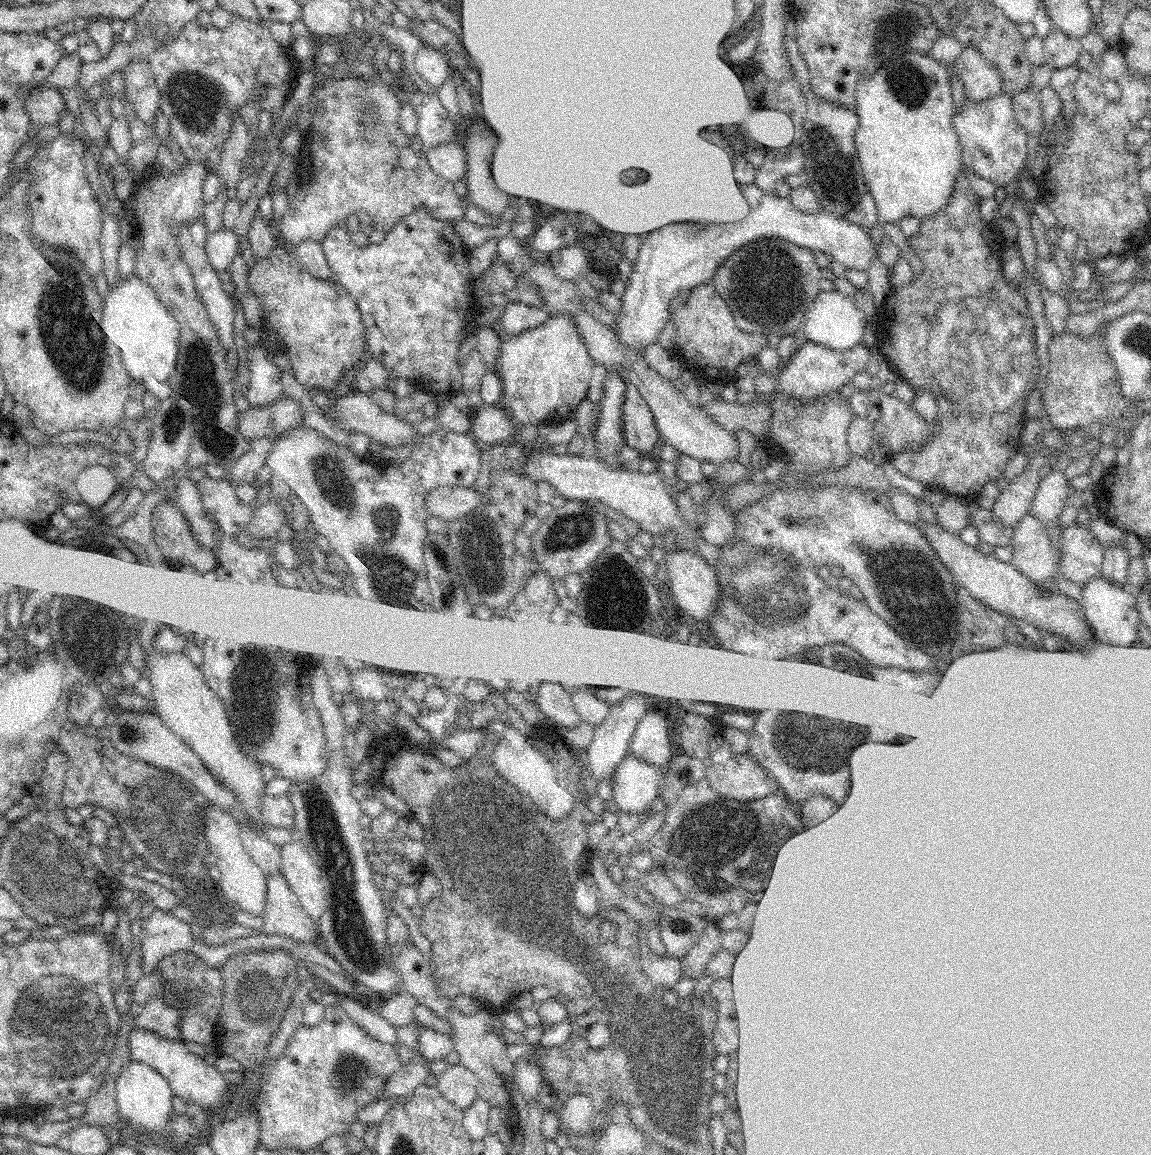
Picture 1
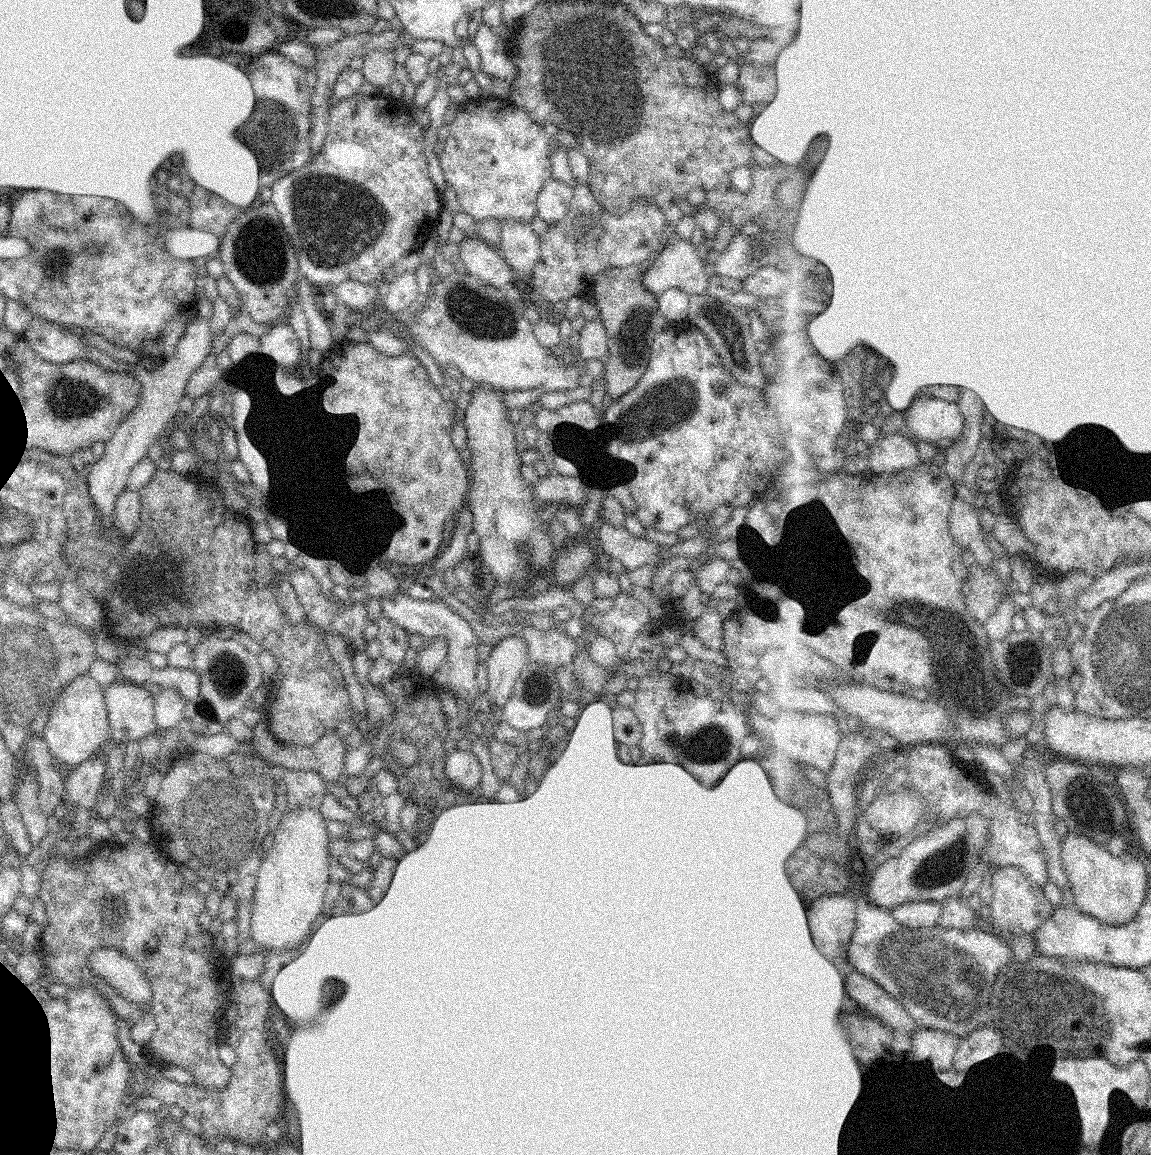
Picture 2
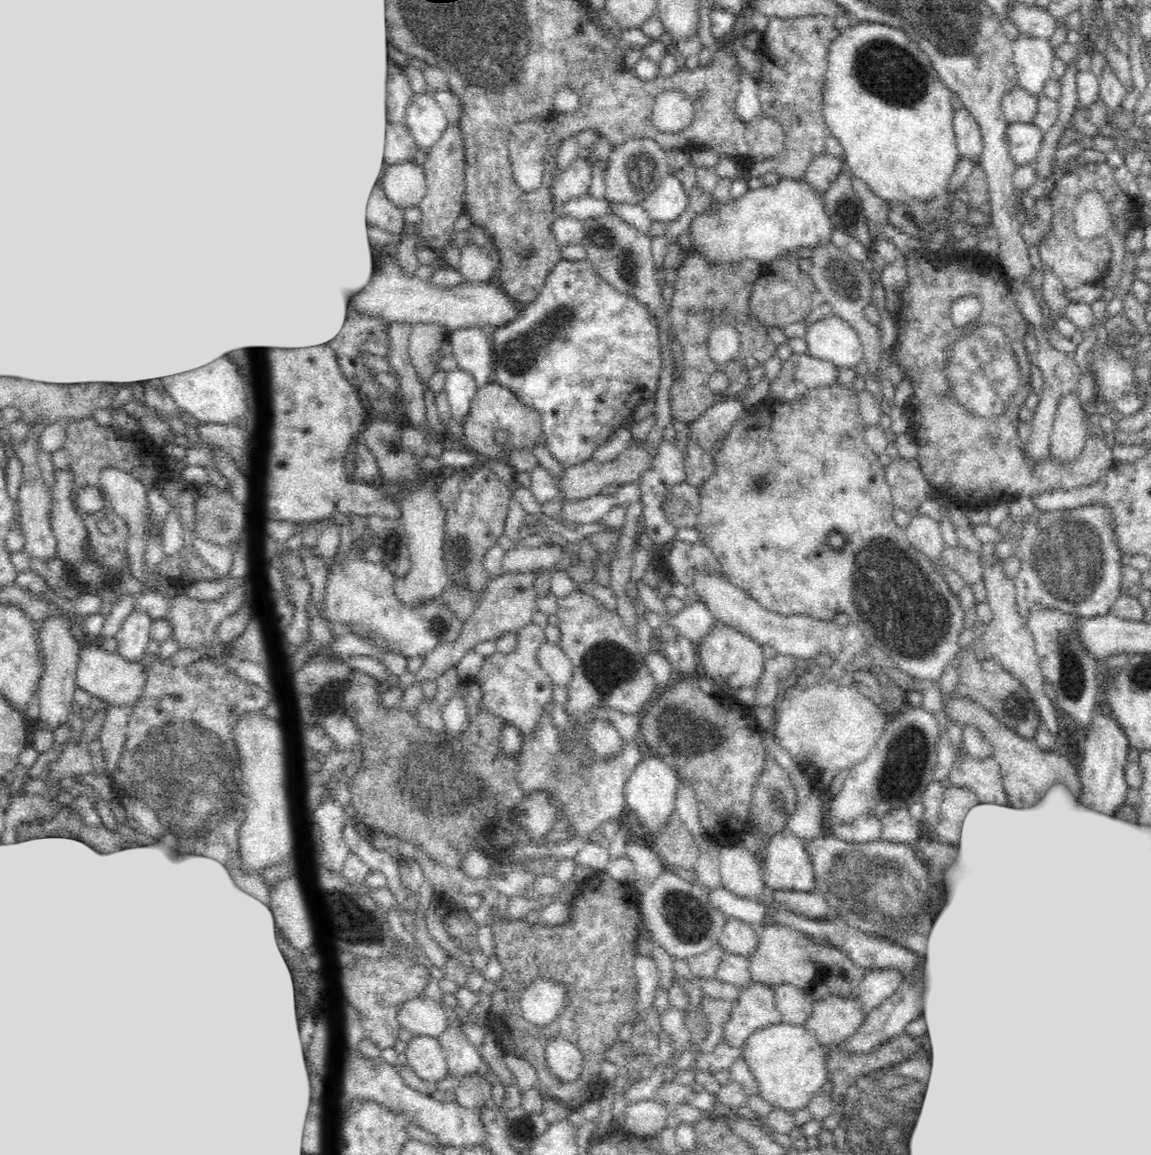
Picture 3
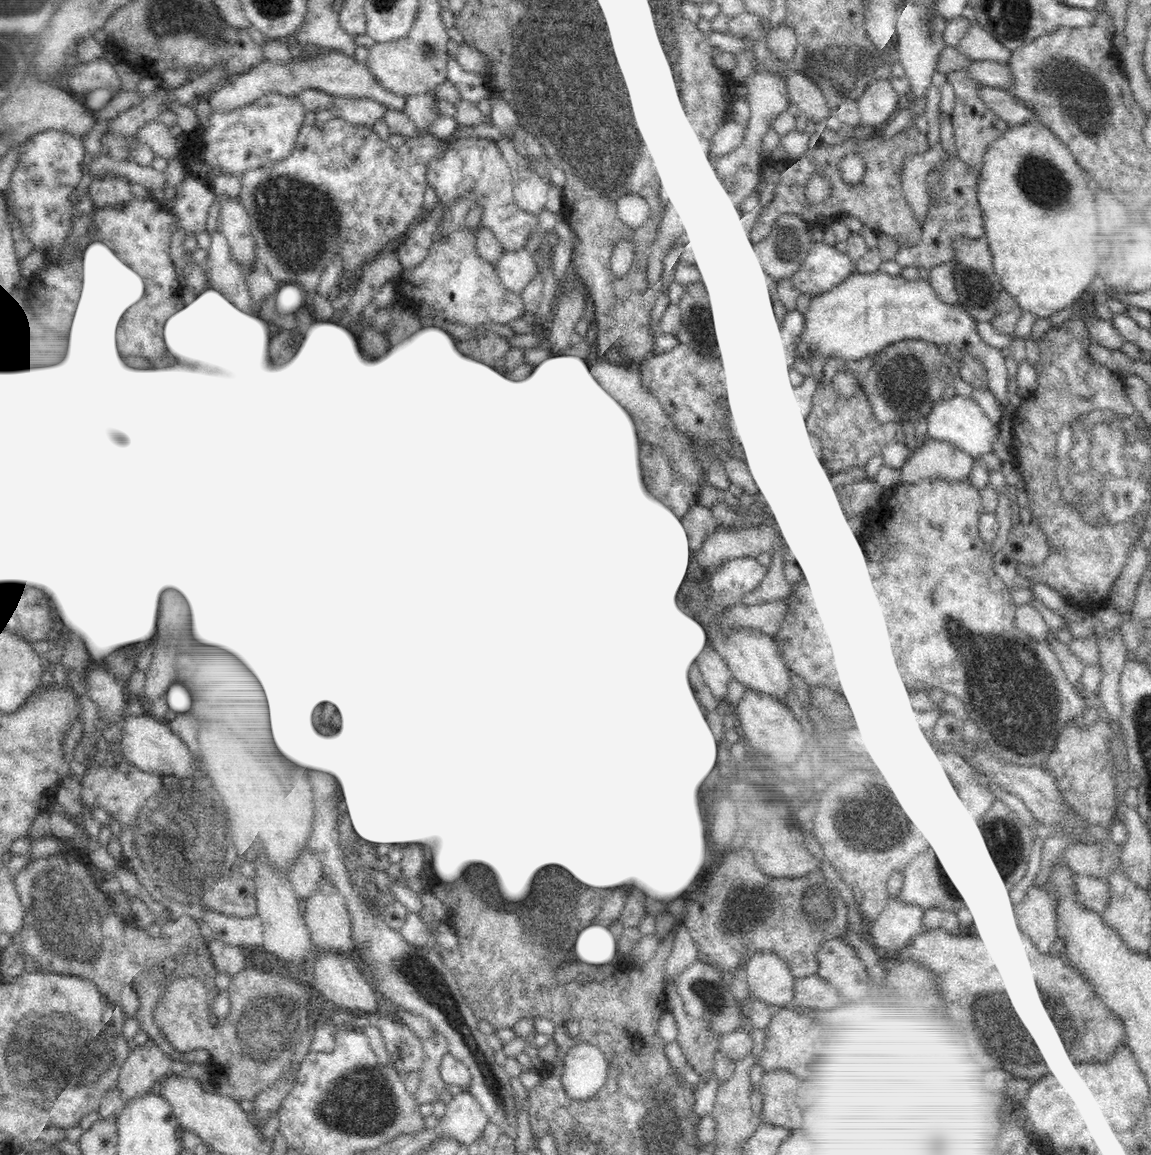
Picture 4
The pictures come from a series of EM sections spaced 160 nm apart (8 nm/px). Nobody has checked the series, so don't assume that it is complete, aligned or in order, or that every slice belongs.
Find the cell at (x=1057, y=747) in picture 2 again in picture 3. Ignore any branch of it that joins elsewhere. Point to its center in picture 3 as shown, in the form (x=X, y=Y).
(x=1107, y=636)

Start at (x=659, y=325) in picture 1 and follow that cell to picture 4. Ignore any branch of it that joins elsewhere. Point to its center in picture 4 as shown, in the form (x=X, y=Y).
(x=868, y=313)

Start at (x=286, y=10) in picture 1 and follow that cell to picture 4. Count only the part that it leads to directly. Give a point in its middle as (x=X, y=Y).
(x=365, y=113)

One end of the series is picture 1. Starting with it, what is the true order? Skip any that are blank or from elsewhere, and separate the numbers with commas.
1, 4, 3, 2

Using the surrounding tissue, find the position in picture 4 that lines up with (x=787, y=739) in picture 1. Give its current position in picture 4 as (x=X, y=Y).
(x=840, y=822)

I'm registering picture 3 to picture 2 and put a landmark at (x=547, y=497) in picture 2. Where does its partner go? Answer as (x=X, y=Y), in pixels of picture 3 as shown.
(x=443, y=429)

